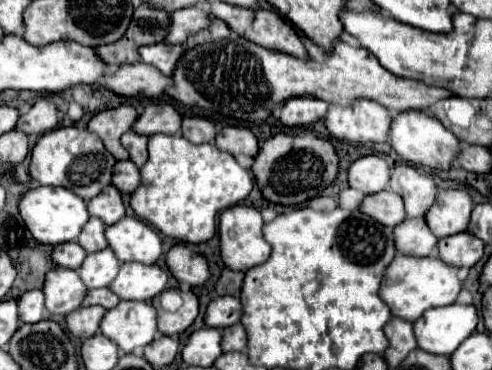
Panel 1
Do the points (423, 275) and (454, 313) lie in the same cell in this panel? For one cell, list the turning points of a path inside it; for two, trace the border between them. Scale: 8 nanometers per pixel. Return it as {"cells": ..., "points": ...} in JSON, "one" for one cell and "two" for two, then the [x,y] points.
{"cells":"two","points":[[413,323],[419,320],[419,318],[427,310],[430,310],[431,308],[454,304]]}

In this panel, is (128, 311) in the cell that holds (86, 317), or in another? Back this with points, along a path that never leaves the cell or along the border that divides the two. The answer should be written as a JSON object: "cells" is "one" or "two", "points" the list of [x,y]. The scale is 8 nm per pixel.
{"cells":"two","points":[[100,333],[99,326],[101,325],[101,322],[103,321],[103,318],[105,317],[107,310]]}

